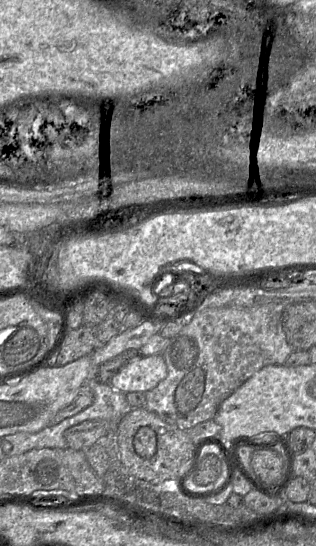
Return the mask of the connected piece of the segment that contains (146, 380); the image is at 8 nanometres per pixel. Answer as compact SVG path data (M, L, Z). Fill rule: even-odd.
M162 354L138 355L127 362L109 381L123 393L147 392L167 376L167 366Z

